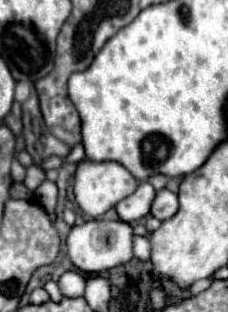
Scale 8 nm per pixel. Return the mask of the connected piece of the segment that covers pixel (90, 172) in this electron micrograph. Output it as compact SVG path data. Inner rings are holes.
M81 161L75 171L75 197L83 213L101 217L137 189L139 181L115 161Z

